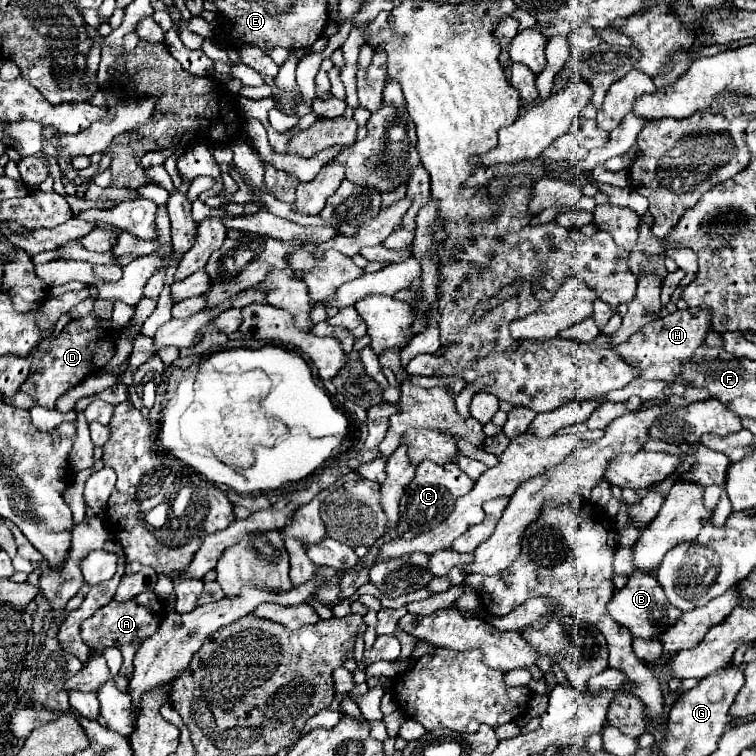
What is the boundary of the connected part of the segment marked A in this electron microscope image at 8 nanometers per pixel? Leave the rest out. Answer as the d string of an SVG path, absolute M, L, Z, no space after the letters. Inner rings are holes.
M148 591L144 595L138 595L126 603L118 603L118 601L110 601L108 605L104 605L102 609L98 609L98 613L94 613L90 619L86 619L82 623L82 639L84 643L90 645L92 653L102 653L106 647L116 647L122 651L124 663L120 669L120 675L130 677L134 671L132 659L138 651L138 647L142 645L142 639L148 639L162 623L164 619L164 609L160 609L160 599L154 591Z

